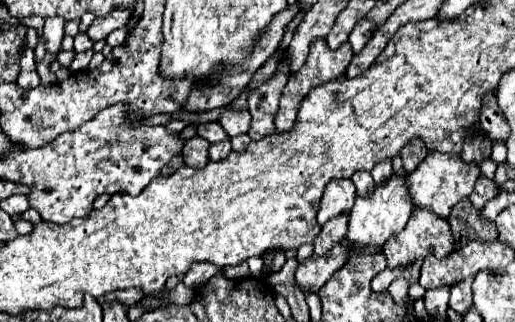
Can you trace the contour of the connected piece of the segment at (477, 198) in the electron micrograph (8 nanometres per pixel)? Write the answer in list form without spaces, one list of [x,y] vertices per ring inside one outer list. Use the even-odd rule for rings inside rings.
[[[479,177],[477,179],[477,183],[475,183],[475,189],[473,189],[473,193],[469,195],[469,201],[473,203],[473,207],[475,209],[483,209],[483,205],[487,205],[489,203],[489,199],[491,197],[495,197],[499,191],[497,191],[497,187],[495,187],[495,183],[491,181],[491,179],[487,179],[487,177]]]

